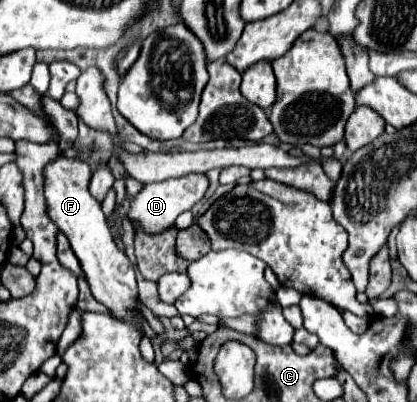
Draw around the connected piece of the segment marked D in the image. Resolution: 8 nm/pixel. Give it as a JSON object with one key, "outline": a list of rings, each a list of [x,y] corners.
{"outline":[[[187,174],[181,178],[157,182],[157,184],[145,184],[145,188],[133,198],[131,210],[127,216],[129,216],[129,220],[141,222],[141,226],[147,232],[163,232],[165,228],[175,224],[175,218],[181,212],[191,210],[191,206],[195,206],[205,196],[207,188],[209,188],[209,178],[205,174]]]}

